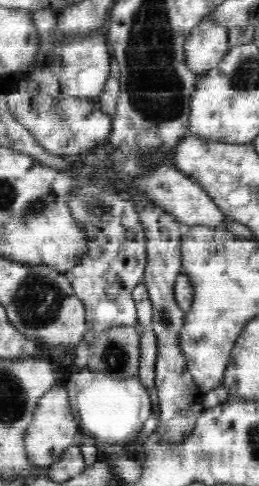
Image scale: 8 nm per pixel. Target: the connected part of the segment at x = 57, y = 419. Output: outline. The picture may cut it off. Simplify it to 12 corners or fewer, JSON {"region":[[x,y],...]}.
{"region":[[65,383],[38,401],[24,444],[48,468],[78,440]]}

